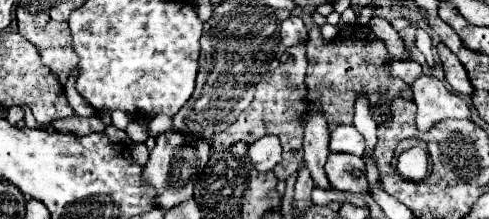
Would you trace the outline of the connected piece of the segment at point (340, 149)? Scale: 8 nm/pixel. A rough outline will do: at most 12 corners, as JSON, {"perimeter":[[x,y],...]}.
{"perimeter":[[354,125],[330,133],[332,153],[364,153],[364,137]]}

